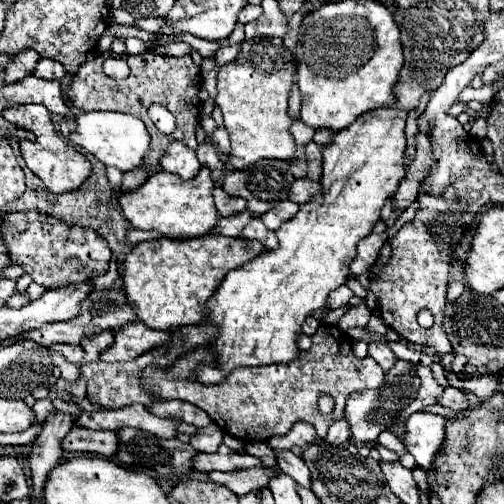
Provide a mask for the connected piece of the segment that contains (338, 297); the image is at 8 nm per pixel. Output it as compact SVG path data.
M344 284L344 286L336 288L334 292L330 292L330 296L328 296L328 300L326 300L324 308L326 308L326 310L336 310L336 308L344 306L350 298L352 298L352 290Z

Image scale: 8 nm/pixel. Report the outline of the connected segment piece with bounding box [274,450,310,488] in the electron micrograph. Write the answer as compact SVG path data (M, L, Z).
M274 450L278 466L284 474L288 474L290 478L294 478L298 484L310 488L310 470L306 468L304 460L296 454L292 454L290 450Z

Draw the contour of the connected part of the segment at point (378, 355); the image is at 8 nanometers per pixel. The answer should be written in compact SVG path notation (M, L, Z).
M370 342L368 344L368 356L372 356L380 364L382 370L390 370L396 362L396 354L384 342Z

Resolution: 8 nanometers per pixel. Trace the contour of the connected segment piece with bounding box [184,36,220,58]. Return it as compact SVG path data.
M188 36L188 38L184 38L184 42L188 42L202 58L212 58L212 56L218 52L218 48L220 48L216 42L200 40L200 38L196 38L196 36Z

